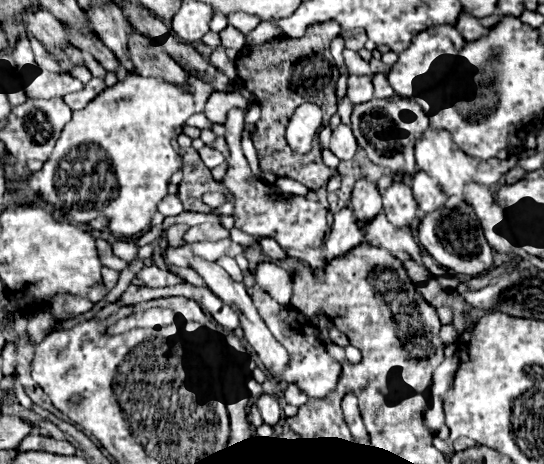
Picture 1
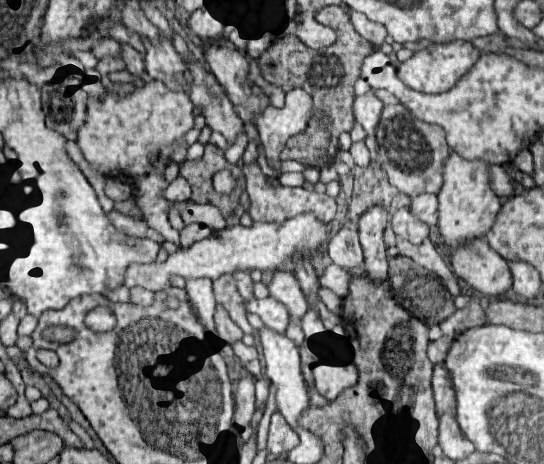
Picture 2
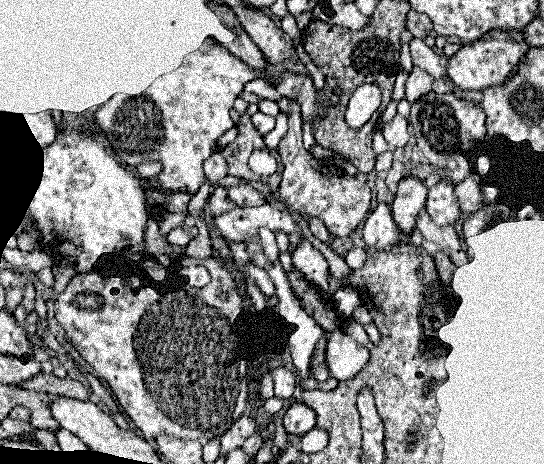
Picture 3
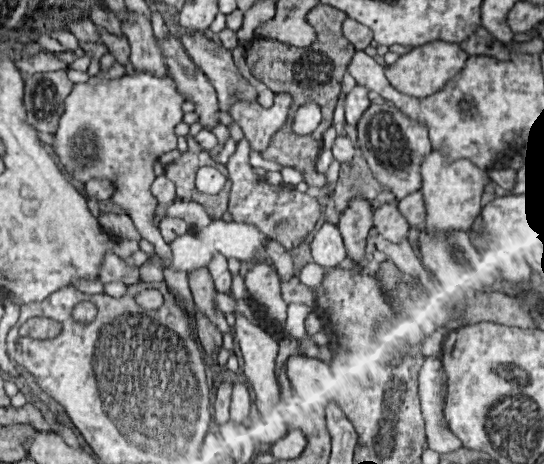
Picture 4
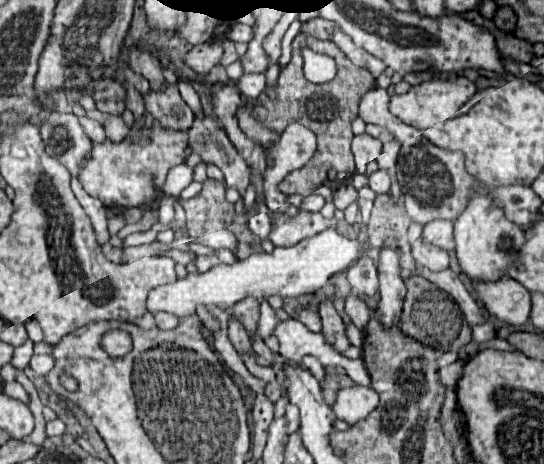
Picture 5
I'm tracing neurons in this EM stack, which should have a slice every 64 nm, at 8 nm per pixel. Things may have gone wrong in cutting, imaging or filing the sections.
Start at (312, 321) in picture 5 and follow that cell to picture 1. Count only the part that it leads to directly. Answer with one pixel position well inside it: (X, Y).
(277, 281)

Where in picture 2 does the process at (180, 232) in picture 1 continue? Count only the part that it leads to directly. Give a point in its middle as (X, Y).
(193, 233)

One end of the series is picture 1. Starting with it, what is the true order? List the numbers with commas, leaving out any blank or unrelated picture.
1, 3, 4, 2, 5

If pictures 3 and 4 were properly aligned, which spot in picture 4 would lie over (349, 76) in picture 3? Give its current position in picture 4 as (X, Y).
(291, 91)

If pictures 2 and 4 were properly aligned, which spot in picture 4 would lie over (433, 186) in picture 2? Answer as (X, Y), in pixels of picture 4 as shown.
(416, 188)

